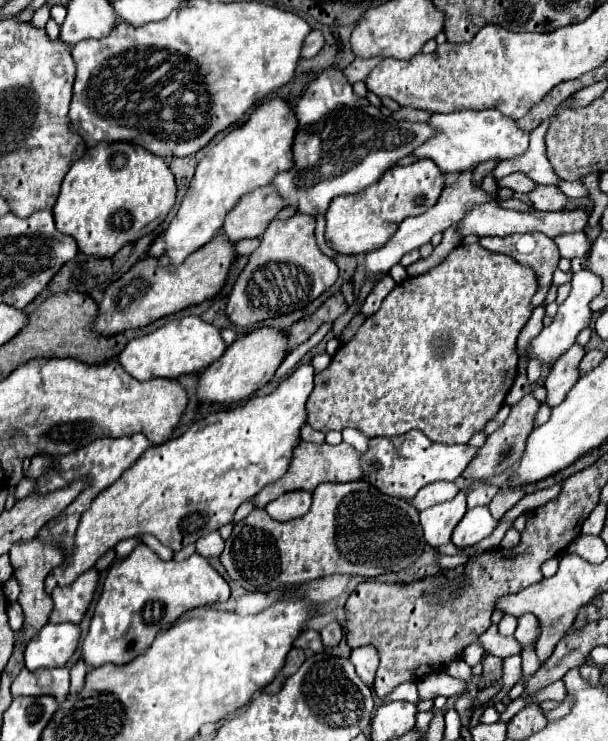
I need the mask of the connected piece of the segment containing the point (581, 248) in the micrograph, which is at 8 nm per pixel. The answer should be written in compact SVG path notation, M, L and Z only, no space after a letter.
M584 231L576 233L576 235L560 235L560 239L554 239L554 243L558 243L558 249L560 249L560 255L562 257L568 257L568 259L574 259L574 257L584 257L590 249L590 239Z

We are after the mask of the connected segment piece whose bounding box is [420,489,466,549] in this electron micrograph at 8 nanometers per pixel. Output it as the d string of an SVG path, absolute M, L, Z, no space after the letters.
M464 489L446 503L438 503L426 511L420 511L420 523L424 529L424 539L430 547L438 549L440 545L450 543L452 531L466 513L466 493Z

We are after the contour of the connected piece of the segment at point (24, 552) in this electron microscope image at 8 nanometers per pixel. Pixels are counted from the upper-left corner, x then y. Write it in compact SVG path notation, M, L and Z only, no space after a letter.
M40 539L16 543L9 551L13 576L18 579L20 587L22 587L18 601L24 609L24 643L28 643L48 623L48 615L52 611L52 599L44 589L44 581L46 581L48 573L64 561L64 549L60 543L46 543L46 549L44 549L44 543L38 543L38 541Z

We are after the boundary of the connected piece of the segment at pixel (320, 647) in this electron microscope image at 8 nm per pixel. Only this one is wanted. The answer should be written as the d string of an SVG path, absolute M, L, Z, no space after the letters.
M314 629L304 631L304 633L294 641L294 647L310 649L312 653L320 653L320 651L324 651L324 643L322 643L322 639L320 639L320 633L314 631Z

